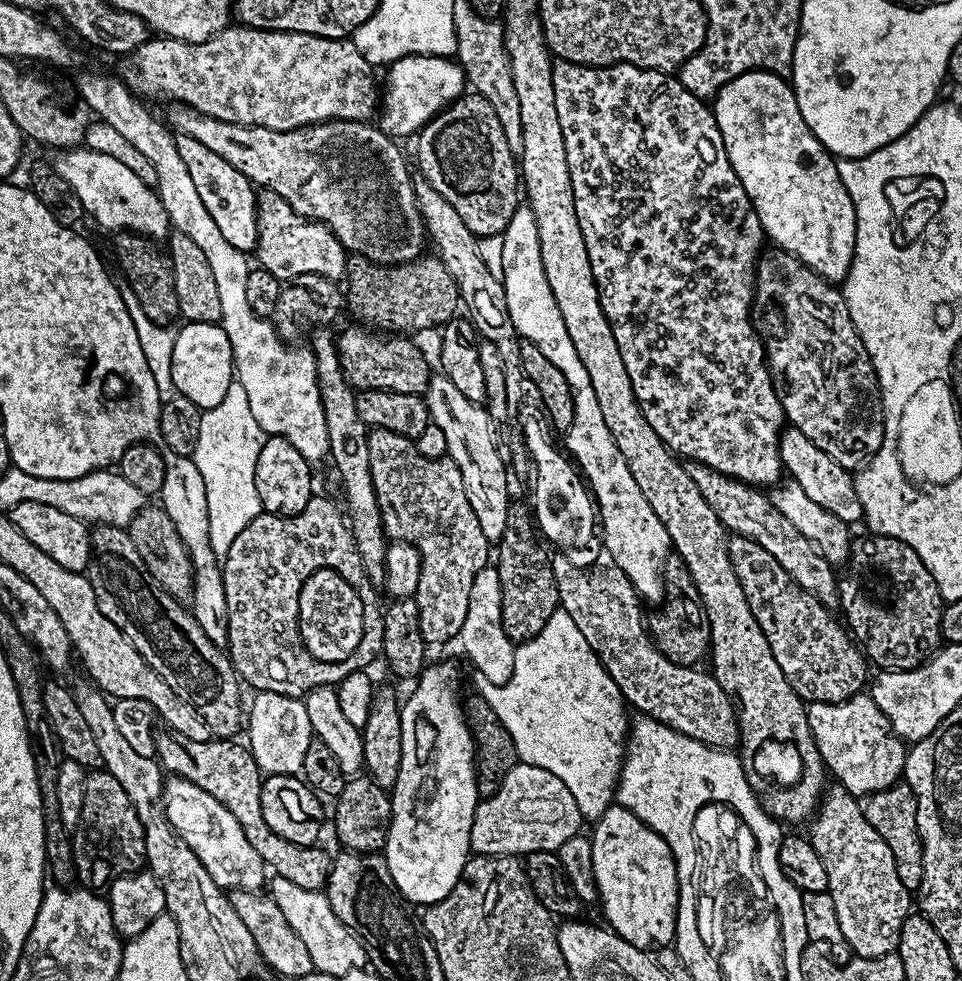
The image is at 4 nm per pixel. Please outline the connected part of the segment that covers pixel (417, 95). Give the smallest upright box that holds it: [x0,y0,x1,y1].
[378,56,466,138]

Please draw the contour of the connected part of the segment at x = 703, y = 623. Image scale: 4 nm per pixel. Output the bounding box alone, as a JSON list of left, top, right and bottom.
[650,555,712,666]

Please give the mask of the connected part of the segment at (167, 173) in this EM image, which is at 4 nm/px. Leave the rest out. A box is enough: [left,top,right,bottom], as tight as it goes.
[76,72,329,462]

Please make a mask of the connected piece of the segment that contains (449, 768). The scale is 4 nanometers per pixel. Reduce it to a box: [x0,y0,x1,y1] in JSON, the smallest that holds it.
[382,660,481,906]

